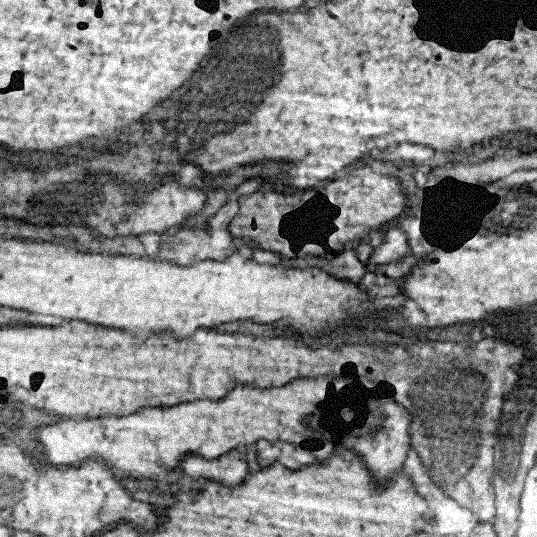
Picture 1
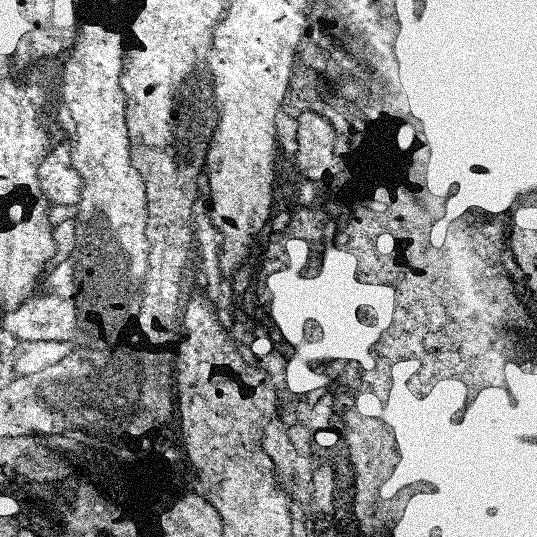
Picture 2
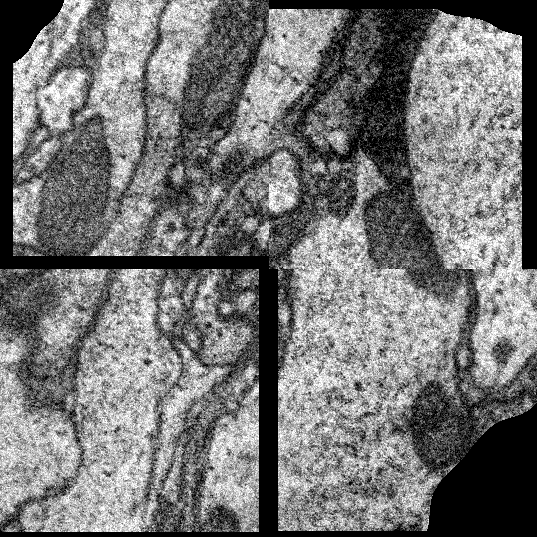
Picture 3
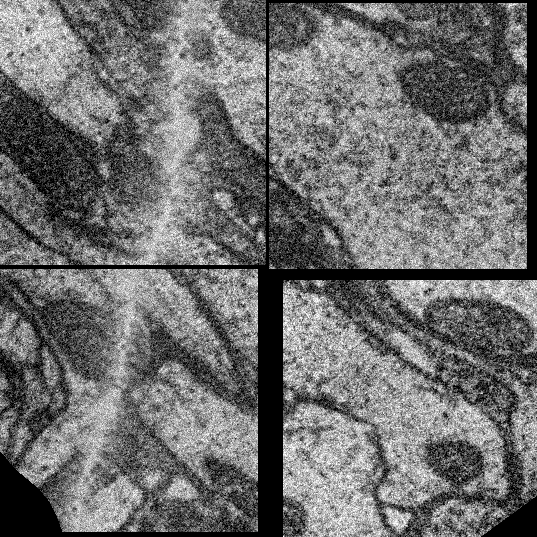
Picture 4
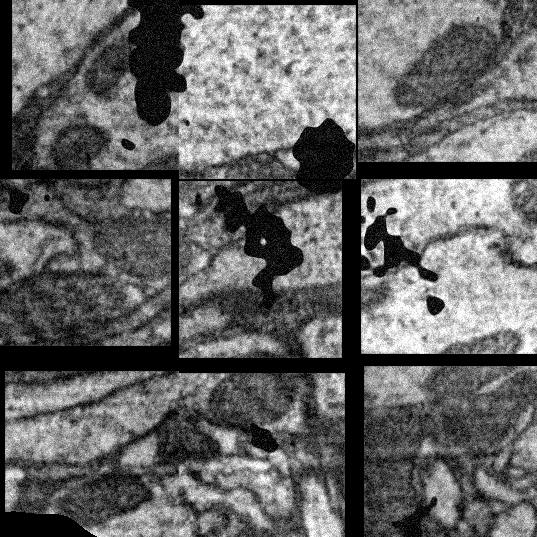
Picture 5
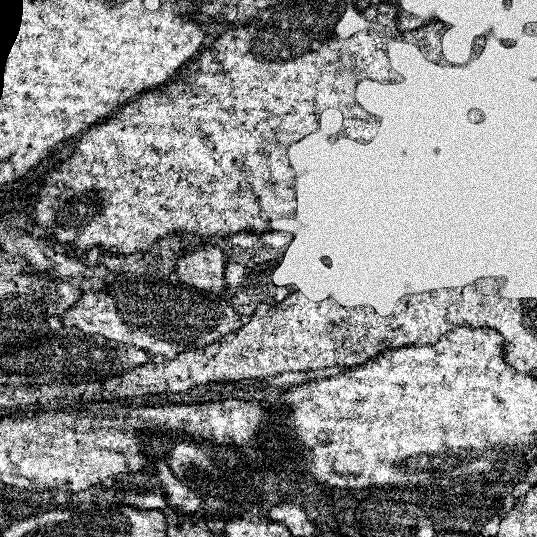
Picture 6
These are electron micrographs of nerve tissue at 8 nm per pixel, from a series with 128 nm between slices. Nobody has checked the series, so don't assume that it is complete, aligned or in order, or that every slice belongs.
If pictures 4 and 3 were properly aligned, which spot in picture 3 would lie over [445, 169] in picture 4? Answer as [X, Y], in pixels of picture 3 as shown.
[368, 441]

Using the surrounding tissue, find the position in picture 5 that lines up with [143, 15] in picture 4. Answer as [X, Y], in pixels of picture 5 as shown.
[36, 146]

